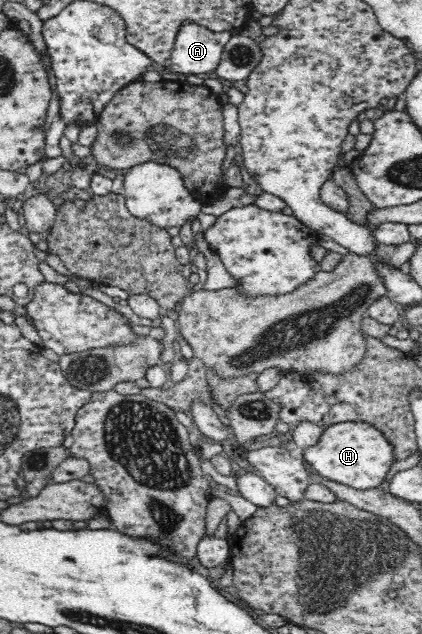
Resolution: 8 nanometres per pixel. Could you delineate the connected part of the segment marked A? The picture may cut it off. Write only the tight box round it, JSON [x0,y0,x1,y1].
[171,22,232,76]

